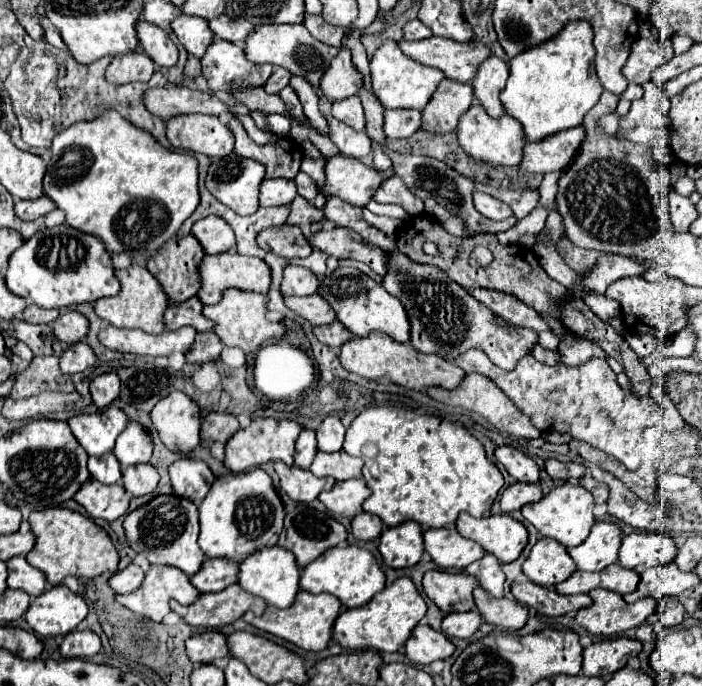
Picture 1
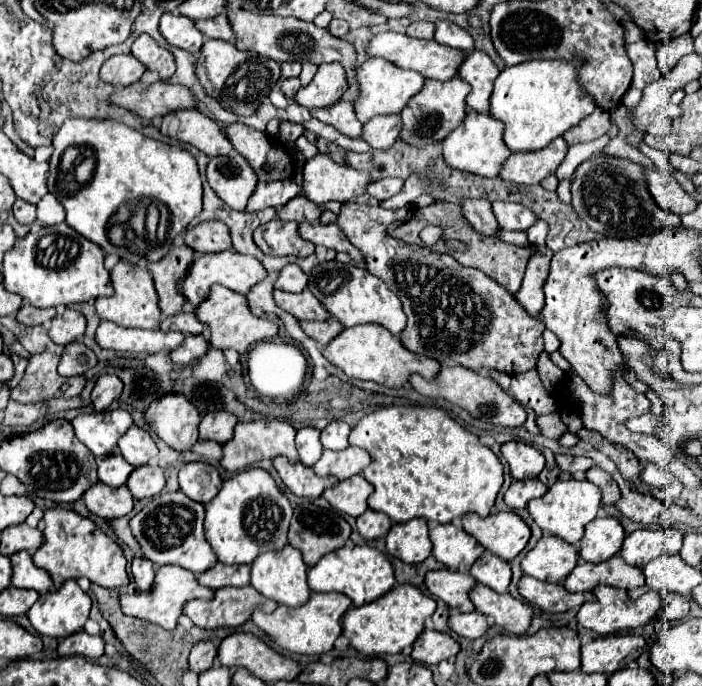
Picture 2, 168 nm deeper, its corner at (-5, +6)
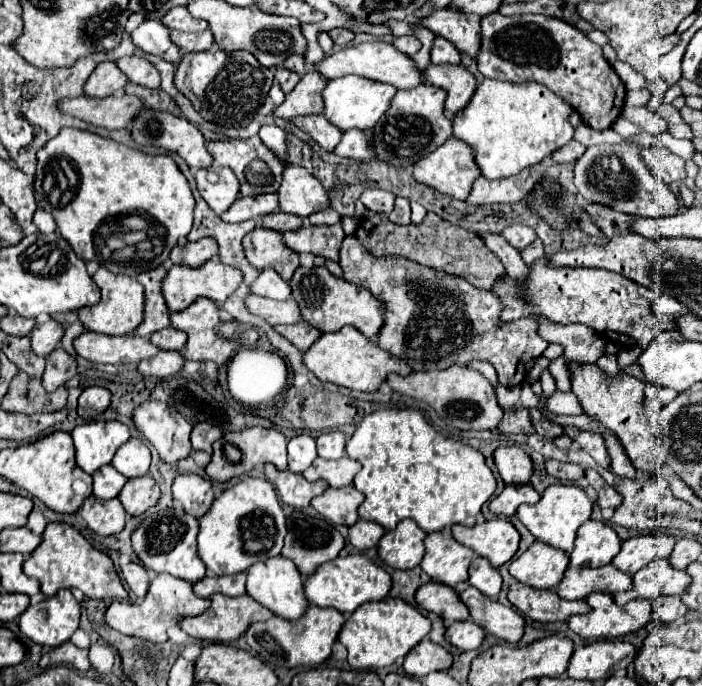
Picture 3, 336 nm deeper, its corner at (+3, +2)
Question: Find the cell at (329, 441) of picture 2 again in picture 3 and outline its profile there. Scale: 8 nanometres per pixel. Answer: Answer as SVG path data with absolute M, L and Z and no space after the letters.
M326 431L318 439L318 455L322 459L340 459L346 447L346 435L340 431Z

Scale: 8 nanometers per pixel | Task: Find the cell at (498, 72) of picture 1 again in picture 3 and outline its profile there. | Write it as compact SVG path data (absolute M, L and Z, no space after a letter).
M428 65L424 69L424 83L440 87L448 93L444 101L446 115L456 115L464 105L468 103L468 97L476 91L476 79L470 71L466 71L462 65L448 67L448 65Z

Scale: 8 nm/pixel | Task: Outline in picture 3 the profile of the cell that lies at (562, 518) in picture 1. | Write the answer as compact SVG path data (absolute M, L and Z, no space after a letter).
M550 485L540 501L536 505L520 505L518 509L518 519L526 525L526 529L542 543L548 543L556 549L562 549L566 553L572 551L574 547L574 539L576 539L576 531L578 527L590 519L592 515L592 499L588 497L588 493L576 485Z

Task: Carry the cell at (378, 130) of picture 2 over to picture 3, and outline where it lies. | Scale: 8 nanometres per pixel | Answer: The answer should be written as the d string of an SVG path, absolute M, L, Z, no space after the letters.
M358 129L342 133L342 139L336 145L334 153L340 155L340 157L356 159L356 161L372 159L372 135L370 133L360 133Z

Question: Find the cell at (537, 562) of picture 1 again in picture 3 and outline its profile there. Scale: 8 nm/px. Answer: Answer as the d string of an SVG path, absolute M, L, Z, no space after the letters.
M534 541L516 561L510 563L510 575L534 589L556 587L568 567L568 555L556 547Z

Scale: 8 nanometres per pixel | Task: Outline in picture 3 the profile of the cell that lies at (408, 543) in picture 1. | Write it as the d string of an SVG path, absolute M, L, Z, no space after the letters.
M412 519L400 521L400 525L388 531L378 543L380 559L392 569L414 569L424 557L426 533Z

